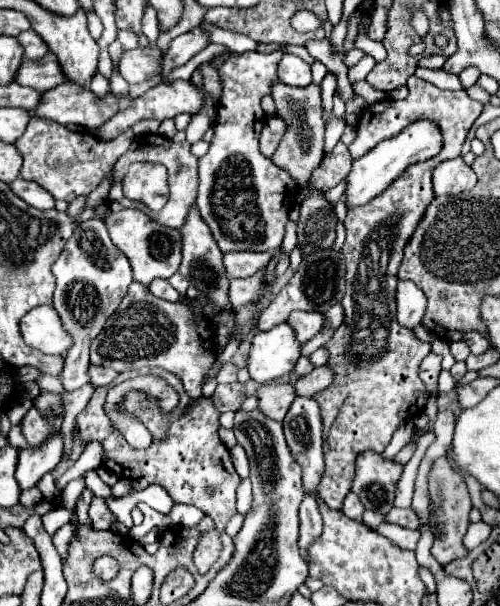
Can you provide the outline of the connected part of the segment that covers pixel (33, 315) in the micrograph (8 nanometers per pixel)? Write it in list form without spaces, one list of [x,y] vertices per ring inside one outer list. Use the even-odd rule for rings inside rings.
[[[48,304],[36,306],[20,318],[20,332],[30,348],[44,354],[66,354],[72,346],[70,336],[62,330],[62,322],[56,310]]]

